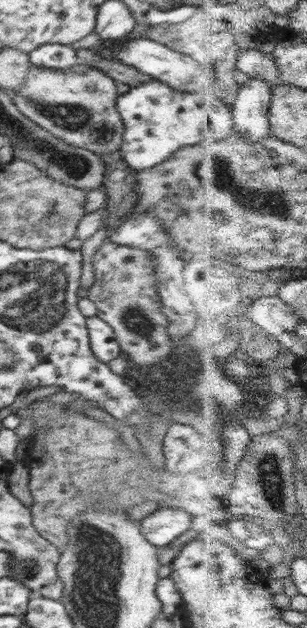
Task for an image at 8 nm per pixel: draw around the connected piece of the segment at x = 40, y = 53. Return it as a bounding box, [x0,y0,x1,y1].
[29,44,79,70]

